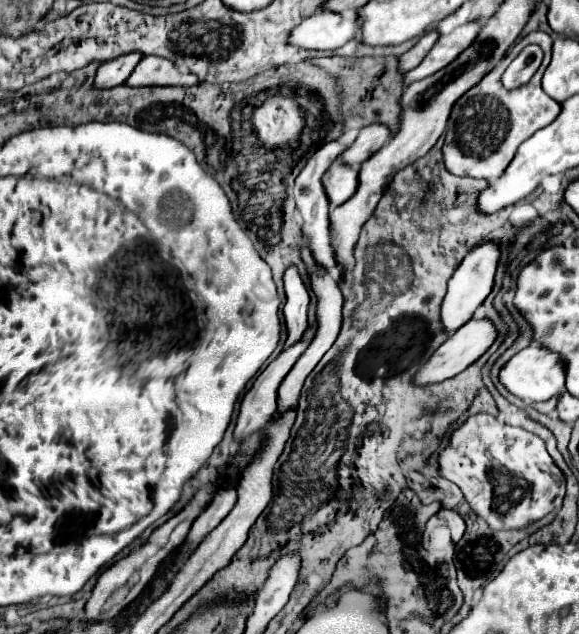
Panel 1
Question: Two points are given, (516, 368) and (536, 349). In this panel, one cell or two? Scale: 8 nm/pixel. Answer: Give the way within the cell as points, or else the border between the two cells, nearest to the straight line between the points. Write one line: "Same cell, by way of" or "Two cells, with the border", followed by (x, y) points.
Same cell, by way of (528, 361)

